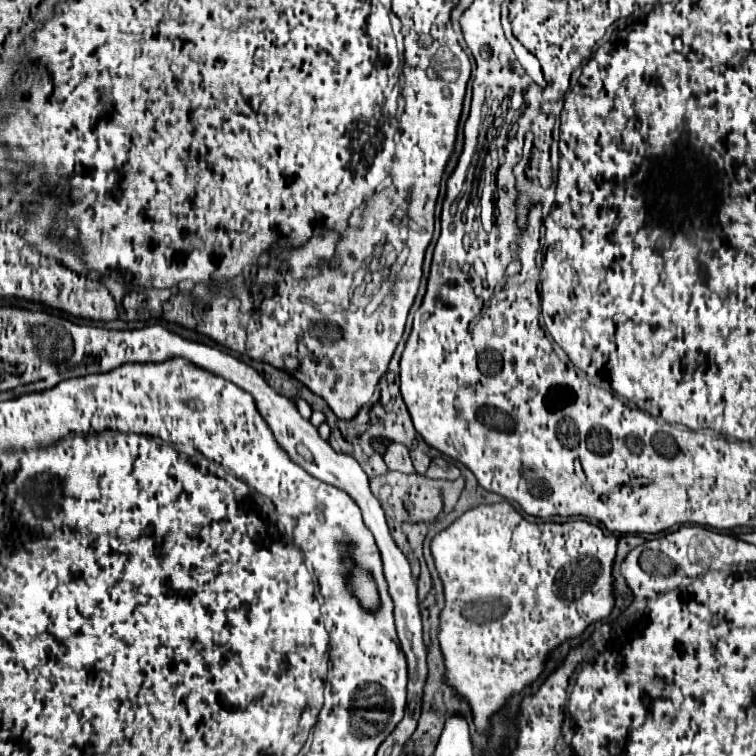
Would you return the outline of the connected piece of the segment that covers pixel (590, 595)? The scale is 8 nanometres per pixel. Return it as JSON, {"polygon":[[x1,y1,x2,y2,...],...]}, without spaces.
{"polygon":[[499,502,499,504,479,504,467,512,463,512,453,524,449,524,445,530,441,530,433,540,431,540,431,552,435,560,437,574,443,582,443,594,445,594,445,606,439,612,439,648,443,654,443,684,449,686,471,710,473,722,479,734,487,734,491,728,493,716,507,704,507,700,513,694,519,694,521,690,529,688,543,672,545,662,551,652,555,652,561,644,565,644,571,638,579,638,589,624,599,622,601,618,609,616,615,608,615,578,613,578,613,564,617,556,617,538,613,534,605,534,599,526,577,520,577,522,527,522,509,502]]}

